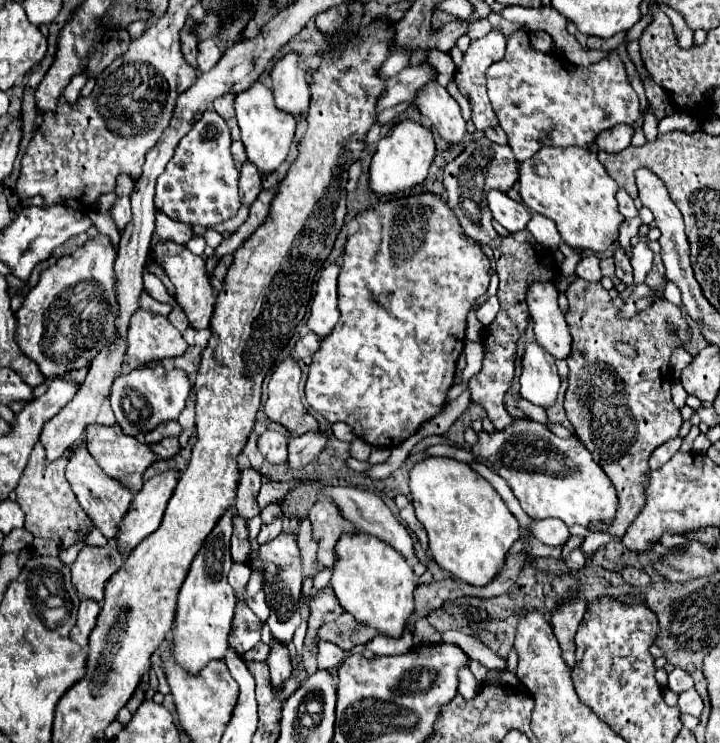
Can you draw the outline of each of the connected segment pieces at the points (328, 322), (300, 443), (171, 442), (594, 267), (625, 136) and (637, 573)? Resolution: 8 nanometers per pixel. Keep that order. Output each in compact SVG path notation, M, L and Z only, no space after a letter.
M332 263L322 271L322 275L316 283L316 295L314 295L310 317L308 317L306 325L320 339L326 337L328 333L332 333L332 329L340 317L340 311L336 305L336 301L338 301L338 297L336 297L338 273L340 273L340 267L336 263Z
M320 431L290 437L288 439L288 467L304 469L308 463L312 463L318 457L324 445L326 445L326 437Z
M168 437L168 439L162 439L160 443L154 443L150 445L150 449L160 457L160 459L170 459L172 455L178 455L182 451L182 445L176 437Z
M586 255L580 259L578 267L576 267L576 275L586 279L586 281L600 281L602 275L600 275L600 267L598 267L600 259L596 255Z
M616 125L608 131L602 131L596 137L596 147L598 151L606 151L606 153L618 153L622 149L626 149L630 145L634 127L632 125Z
M624 567L622 569L622 577L626 583L636 585L636 587L646 587L650 583L650 577L646 575L646 571L636 569L636 567Z

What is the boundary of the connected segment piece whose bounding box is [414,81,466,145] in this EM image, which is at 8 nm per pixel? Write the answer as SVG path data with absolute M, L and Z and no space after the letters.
M432 81L426 85L414 101L420 107L420 113L432 123L434 131L448 143L458 145L466 135L466 121L460 115L458 103L450 97L450 93Z

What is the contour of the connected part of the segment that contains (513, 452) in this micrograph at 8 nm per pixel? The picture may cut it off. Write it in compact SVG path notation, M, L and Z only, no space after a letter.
M514 419L508 429L478 433L472 453L508 483L522 509L532 519L558 517L566 525L582 527L588 527L590 521L612 523L618 507L616 491L578 437L560 439L536 421Z

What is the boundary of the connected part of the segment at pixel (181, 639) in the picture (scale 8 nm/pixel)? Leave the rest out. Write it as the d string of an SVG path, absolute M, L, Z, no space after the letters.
M230 507L212 533L206 537L202 549L192 561L188 577L178 595L178 613L172 629L172 657L190 675L198 675L200 669L214 659L224 659L228 649L226 637L230 633L230 623L234 617L236 597L228 585L228 571L232 565L230 557L230 537L232 537L232 515Z

